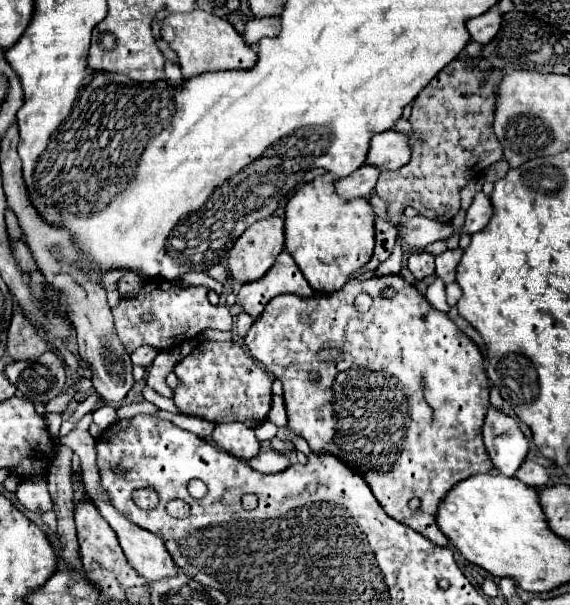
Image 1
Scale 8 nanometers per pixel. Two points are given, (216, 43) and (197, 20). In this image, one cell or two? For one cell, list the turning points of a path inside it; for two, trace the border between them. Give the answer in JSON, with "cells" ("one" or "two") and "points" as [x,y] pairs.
{"cells":"one","points":[[204,34]]}

